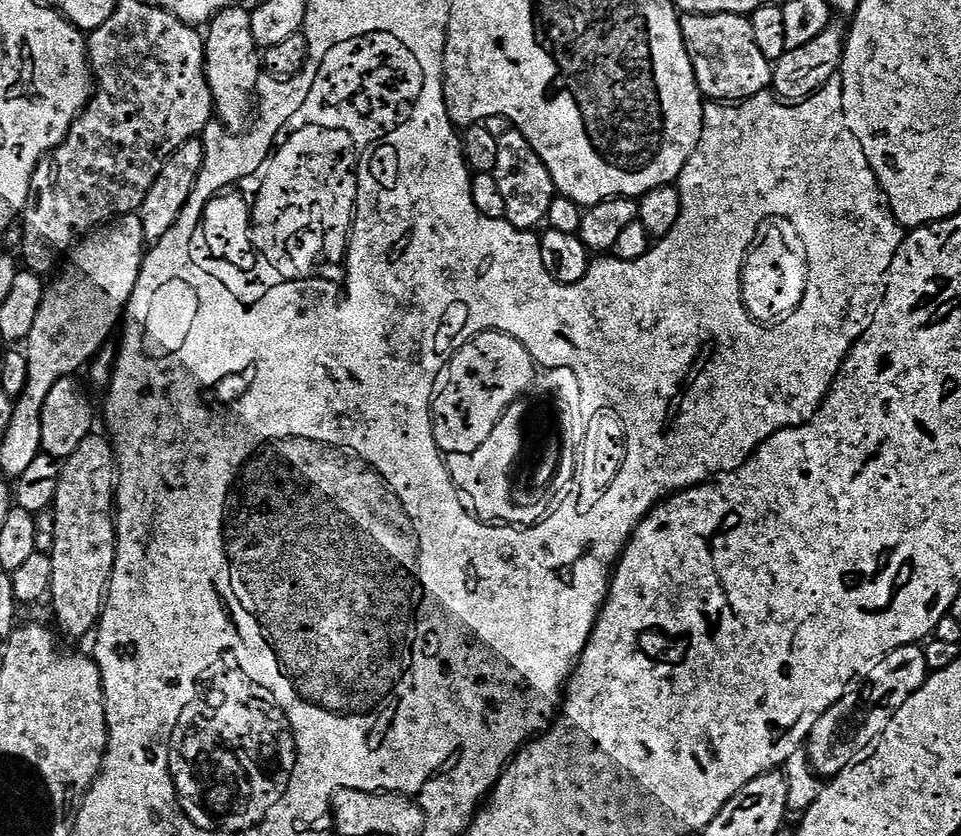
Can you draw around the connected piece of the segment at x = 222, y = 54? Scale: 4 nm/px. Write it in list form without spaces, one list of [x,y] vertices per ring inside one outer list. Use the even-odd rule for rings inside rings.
[[[233,6],[222,10],[207,25],[204,36],[204,69],[212,91],[214,116],[233,134],[243,133],[253,119],[256,84],[262,75],[260,56],[261,49],[254,42],[252,13],[247,7]]]

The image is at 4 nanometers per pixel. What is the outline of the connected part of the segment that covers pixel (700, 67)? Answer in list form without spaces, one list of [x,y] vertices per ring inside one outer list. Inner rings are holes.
[[[719,12],[713,16],[688,14],[681,19],[680,29],[698,86],[709,101],[739,102],[771,89],[774,68],[758,50],[747,15],[735,12]]]

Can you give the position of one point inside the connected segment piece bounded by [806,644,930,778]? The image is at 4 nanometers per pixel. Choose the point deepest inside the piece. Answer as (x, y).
(844, 736)

